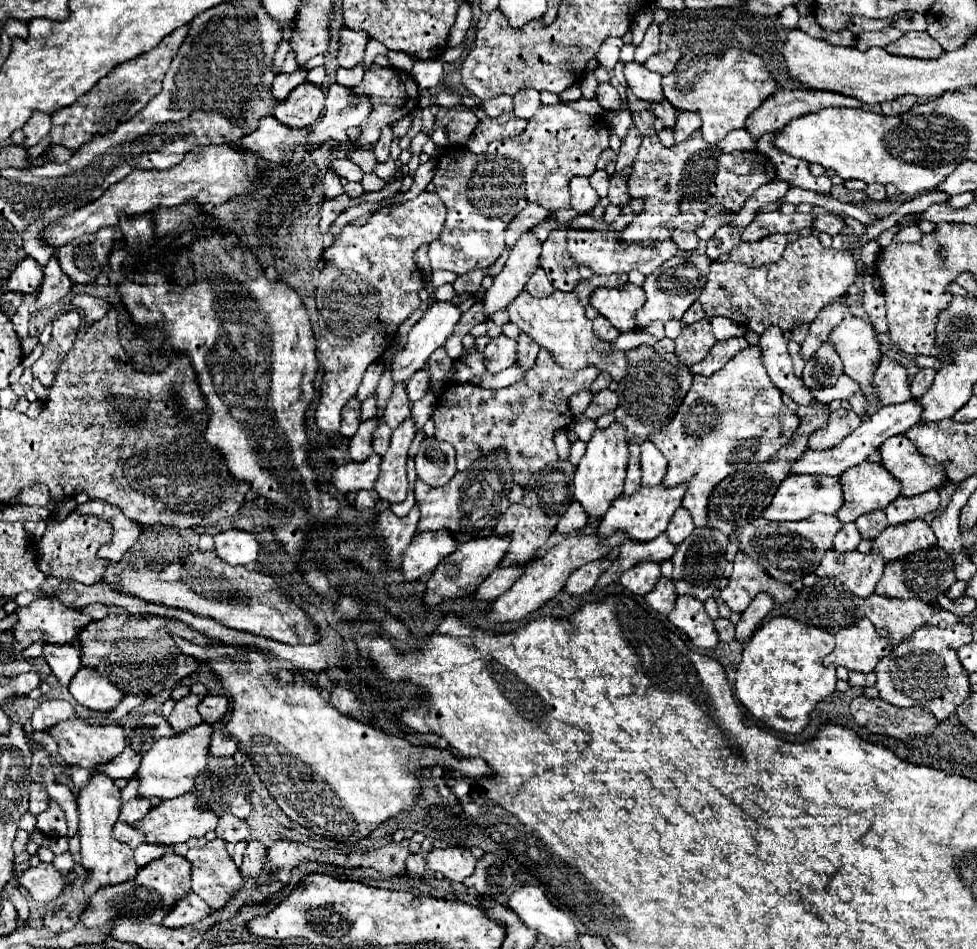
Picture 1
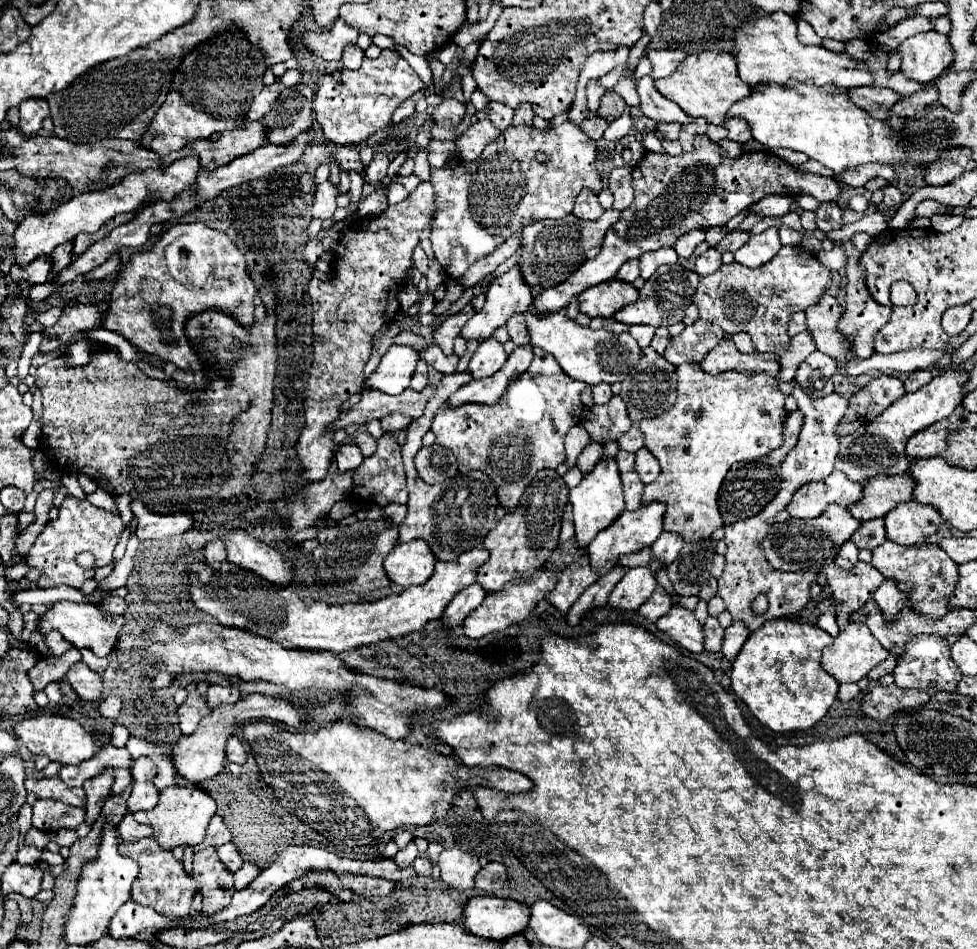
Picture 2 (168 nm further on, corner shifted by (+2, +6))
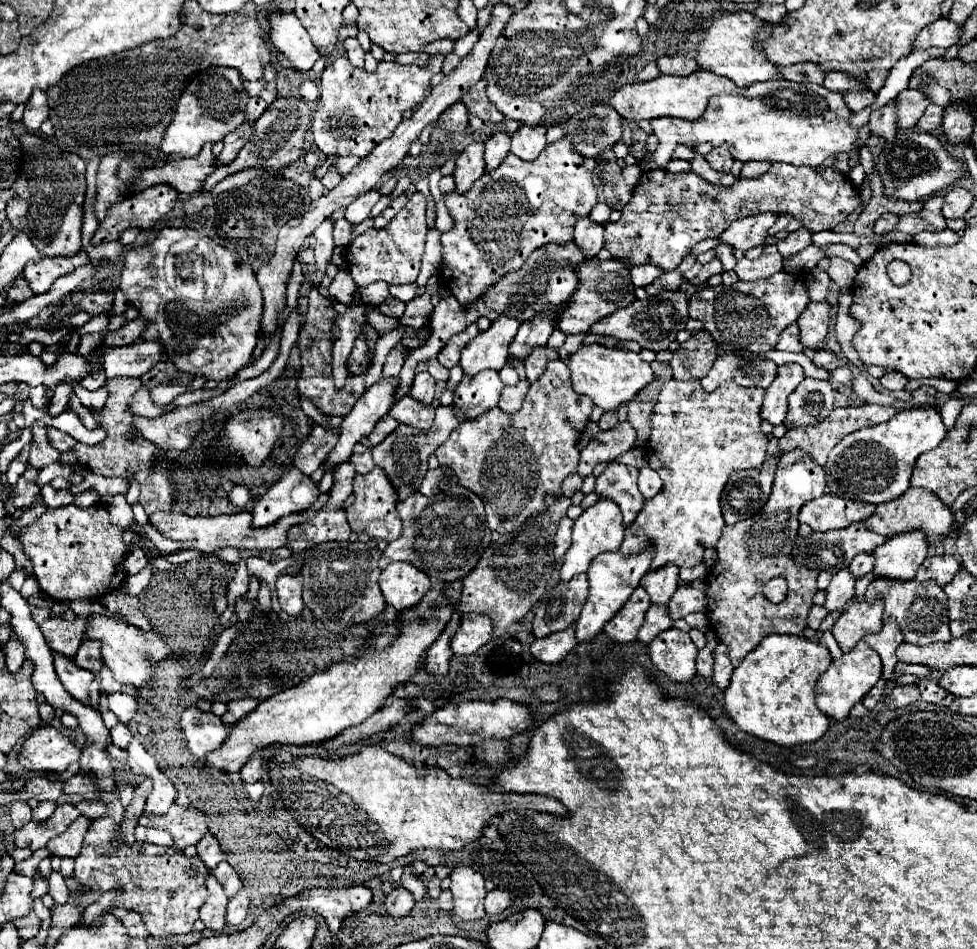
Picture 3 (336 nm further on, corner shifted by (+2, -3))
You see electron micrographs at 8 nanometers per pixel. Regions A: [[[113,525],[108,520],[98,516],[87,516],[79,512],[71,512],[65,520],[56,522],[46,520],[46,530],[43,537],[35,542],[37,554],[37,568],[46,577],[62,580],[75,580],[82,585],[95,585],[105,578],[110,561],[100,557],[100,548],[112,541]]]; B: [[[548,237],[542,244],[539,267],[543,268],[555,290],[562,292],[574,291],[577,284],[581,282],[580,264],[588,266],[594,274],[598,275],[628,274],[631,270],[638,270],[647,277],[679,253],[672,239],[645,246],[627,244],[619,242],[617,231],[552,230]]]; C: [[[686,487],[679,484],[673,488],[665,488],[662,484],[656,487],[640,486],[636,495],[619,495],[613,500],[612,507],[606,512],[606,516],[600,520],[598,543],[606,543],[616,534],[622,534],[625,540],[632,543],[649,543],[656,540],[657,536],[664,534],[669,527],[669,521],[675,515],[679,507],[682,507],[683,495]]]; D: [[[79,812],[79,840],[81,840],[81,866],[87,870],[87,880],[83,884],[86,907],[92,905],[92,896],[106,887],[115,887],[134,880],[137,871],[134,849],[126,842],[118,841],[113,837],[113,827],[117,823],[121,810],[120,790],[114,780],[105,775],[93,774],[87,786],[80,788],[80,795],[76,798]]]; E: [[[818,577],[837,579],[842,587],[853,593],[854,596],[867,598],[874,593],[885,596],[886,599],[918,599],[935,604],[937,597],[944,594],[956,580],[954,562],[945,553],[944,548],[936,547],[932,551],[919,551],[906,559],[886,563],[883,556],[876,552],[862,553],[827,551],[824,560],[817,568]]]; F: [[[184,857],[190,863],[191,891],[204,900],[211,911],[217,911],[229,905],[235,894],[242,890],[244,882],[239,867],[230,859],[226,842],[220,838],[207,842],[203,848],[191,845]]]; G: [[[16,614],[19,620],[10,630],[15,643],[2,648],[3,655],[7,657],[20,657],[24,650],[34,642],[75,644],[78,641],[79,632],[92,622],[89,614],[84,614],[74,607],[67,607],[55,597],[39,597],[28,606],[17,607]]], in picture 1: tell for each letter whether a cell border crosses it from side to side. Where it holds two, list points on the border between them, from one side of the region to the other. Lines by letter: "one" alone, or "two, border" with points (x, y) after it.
A: one
B: two, border (567, 231), (566, 245), (570, 256), (578, 265)
C: one
D: one
E: two, border (885, 562), (881, 577), (876, 583), (875, 592)
F: one
G: one

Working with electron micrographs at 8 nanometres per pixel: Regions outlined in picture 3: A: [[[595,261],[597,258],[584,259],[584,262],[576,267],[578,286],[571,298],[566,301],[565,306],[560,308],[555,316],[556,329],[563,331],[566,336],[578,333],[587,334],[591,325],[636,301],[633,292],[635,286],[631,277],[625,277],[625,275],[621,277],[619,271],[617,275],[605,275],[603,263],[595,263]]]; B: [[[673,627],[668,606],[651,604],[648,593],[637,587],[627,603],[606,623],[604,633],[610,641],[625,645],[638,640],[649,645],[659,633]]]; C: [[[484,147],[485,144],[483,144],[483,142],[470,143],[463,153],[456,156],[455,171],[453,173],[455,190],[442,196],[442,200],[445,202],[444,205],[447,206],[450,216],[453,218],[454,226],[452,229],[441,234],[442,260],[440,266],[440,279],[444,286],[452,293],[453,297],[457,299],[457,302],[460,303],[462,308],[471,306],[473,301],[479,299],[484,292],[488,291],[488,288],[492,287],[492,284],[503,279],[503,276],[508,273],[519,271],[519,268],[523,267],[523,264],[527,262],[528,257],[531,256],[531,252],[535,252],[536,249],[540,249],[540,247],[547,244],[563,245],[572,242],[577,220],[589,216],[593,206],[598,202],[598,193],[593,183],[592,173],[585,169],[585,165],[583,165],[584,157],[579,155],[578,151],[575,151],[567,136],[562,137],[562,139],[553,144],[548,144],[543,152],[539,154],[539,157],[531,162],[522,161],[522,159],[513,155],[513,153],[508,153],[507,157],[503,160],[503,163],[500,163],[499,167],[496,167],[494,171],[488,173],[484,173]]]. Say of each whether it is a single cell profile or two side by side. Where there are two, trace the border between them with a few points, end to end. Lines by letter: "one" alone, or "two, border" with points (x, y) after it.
A: one
B: two, border (652, 604), (644, 612), (644, 619), (637, 631), (637, 639)
C: two, border (484, 174), (467, 192), (461, 193), (454, 190)

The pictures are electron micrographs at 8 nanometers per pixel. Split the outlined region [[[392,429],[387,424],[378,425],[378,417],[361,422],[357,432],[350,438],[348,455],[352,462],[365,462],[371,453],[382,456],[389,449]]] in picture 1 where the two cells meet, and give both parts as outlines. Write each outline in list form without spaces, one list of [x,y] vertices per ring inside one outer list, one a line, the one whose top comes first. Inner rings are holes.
[[[378,417],[361,422],[357,432],[350,438],[351,441],[348,444],[348,455],[350,461],[352,462],[365,462],[371,453],[373,453],[372,448],[372,437],[373,431],[378,426]]]
[[[381,423],[378,425],[375,431],[373,431],[372,448],[373,453],[382,456],[389,449],[390,437],[392,429],[387,424]]]

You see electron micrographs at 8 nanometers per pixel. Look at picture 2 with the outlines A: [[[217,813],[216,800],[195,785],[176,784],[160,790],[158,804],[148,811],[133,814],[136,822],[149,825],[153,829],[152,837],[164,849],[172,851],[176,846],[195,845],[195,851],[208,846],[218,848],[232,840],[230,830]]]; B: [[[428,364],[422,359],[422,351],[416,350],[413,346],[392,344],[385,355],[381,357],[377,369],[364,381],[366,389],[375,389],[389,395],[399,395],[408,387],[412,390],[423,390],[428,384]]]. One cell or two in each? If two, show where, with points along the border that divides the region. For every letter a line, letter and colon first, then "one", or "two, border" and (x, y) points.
A: two, border (216, 815), (208, 822), (204, 837), (195, 845)
B: two, border (422, 359), (414, 367), (409, 380), (410, 386)

